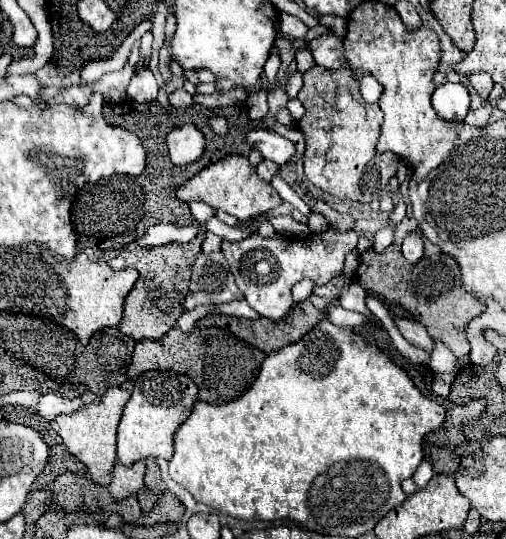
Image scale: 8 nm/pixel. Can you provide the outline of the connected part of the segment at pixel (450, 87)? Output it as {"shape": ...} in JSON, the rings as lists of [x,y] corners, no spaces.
{"shape":[[[443,83],[435,89],[431,105],[441,119],[459,123],[469,111],[469,91],[461,83]]]}

